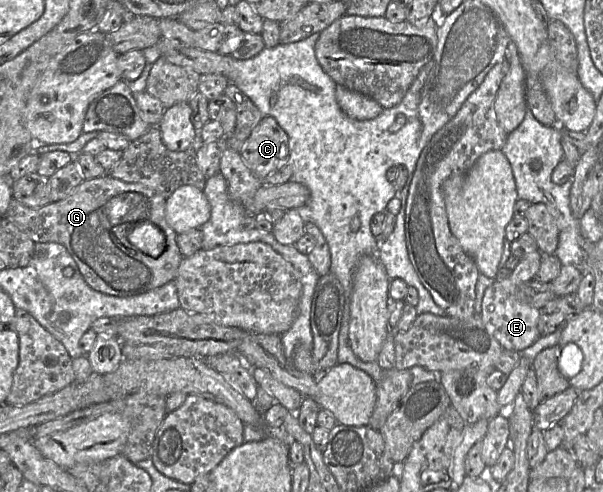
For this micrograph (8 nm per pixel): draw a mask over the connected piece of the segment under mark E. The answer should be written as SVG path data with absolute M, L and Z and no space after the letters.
M539 250L530 253L526 258L519 261L508 278L495 281L485 290L479 318L503 349L521 352L530 347L540 337L543 337L540 336L538 331L539 309L522 303L516 297L516 289L520 284L535 279L541 260L542 254Z

